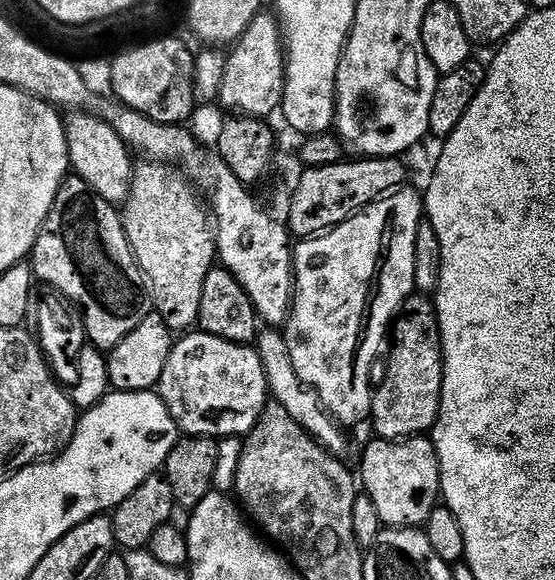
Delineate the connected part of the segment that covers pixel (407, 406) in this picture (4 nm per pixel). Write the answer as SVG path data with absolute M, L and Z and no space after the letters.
M415 294L409 300L402 303L401 309L393 321L392 330L400 330L400 332L392 332L392 342L394 345L390 348L390 361L386 364L386 377L382 380L382 385L377 385L376 391L372 396L372 425L379 437L384 440L409 440L411 438L421 437L423 434L429 433L433 429L434 423L438 420L438 407L440 406L440 398L442 397L442 339L438 333L438 313L435 305L430 304L421 294Z

